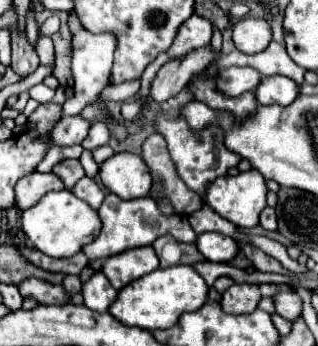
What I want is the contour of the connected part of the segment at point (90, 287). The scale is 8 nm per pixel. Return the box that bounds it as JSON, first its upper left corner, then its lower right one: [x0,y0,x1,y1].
[81,272,117,312]

